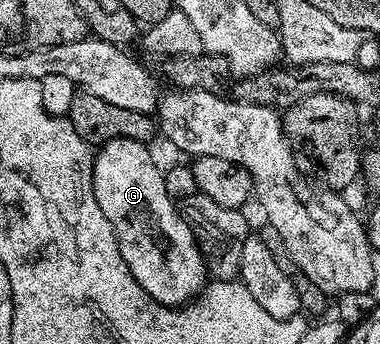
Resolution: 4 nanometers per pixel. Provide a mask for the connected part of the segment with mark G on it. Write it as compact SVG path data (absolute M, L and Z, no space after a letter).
M115 138L103 143L95 151L92 163L94 196L98 200L98 208L102 208L102 216L110 220L112 230L120 242L122 260L126 260L126 268L130 268L134 280L158 304L179 308L191 302L204 289L206 263L191 228L180 215L177 203L170 192L166 192L162 166L156 163L155 156L148 149L143 142L125 138Z

